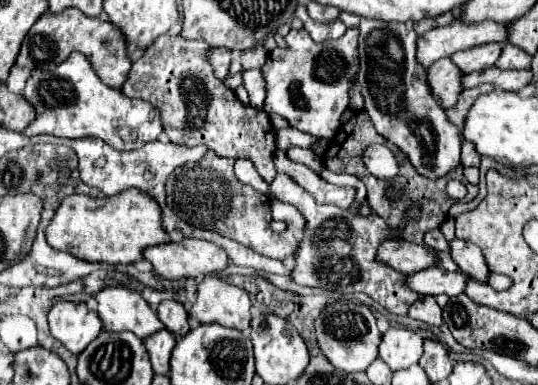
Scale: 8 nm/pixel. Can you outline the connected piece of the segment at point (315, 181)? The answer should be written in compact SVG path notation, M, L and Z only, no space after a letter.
M276 150L274 166L280 172L288 172L300 186L304 186L316 198L316 202L334 204L334 206L340 206L340 208L348 208L354 202L354 196L356 196L354 188L344 188L344 186L328 184L320 174L312 172L304 164L292 162L282 150Z

